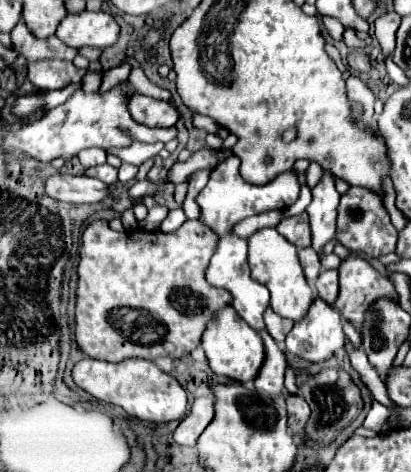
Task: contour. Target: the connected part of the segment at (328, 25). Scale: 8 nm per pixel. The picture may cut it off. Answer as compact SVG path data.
M322 19L322 25L326 29L326 33L334 39L334 41L342 41L342 33L344 33L344 27L340 23L336 23L336 19Z

